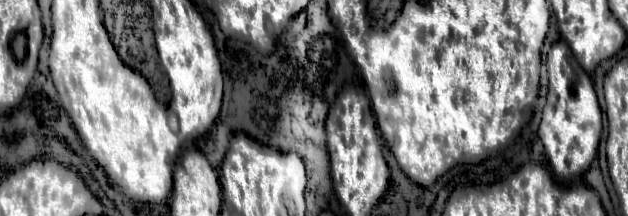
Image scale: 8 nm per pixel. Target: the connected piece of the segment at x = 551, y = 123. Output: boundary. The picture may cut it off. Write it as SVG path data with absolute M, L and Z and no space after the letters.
M558 40L552 46L552 50L548 52L546 66L550 76L550 86L538 136L544 144L548 162L552 166L552 174L558 180L574 180L590 168L596 156L602 132L602 112L590 76L580 68L580 64L572 56L564 40Z

